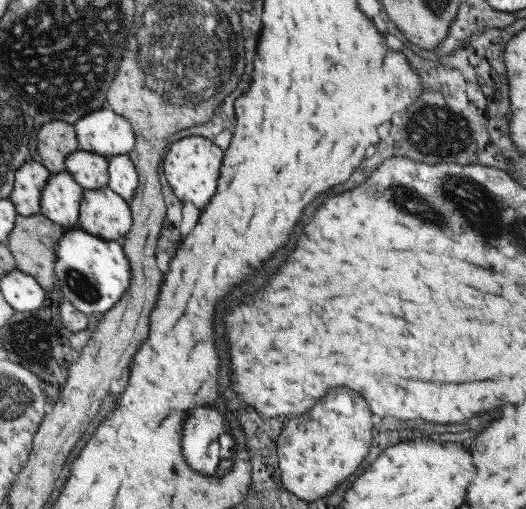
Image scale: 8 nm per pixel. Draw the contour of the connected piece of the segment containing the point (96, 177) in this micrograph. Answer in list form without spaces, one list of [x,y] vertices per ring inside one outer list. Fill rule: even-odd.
[[[78,149],[65,158],[65,170],[84,189],[99,190],[109,184],[108,159],[99,154]]]

